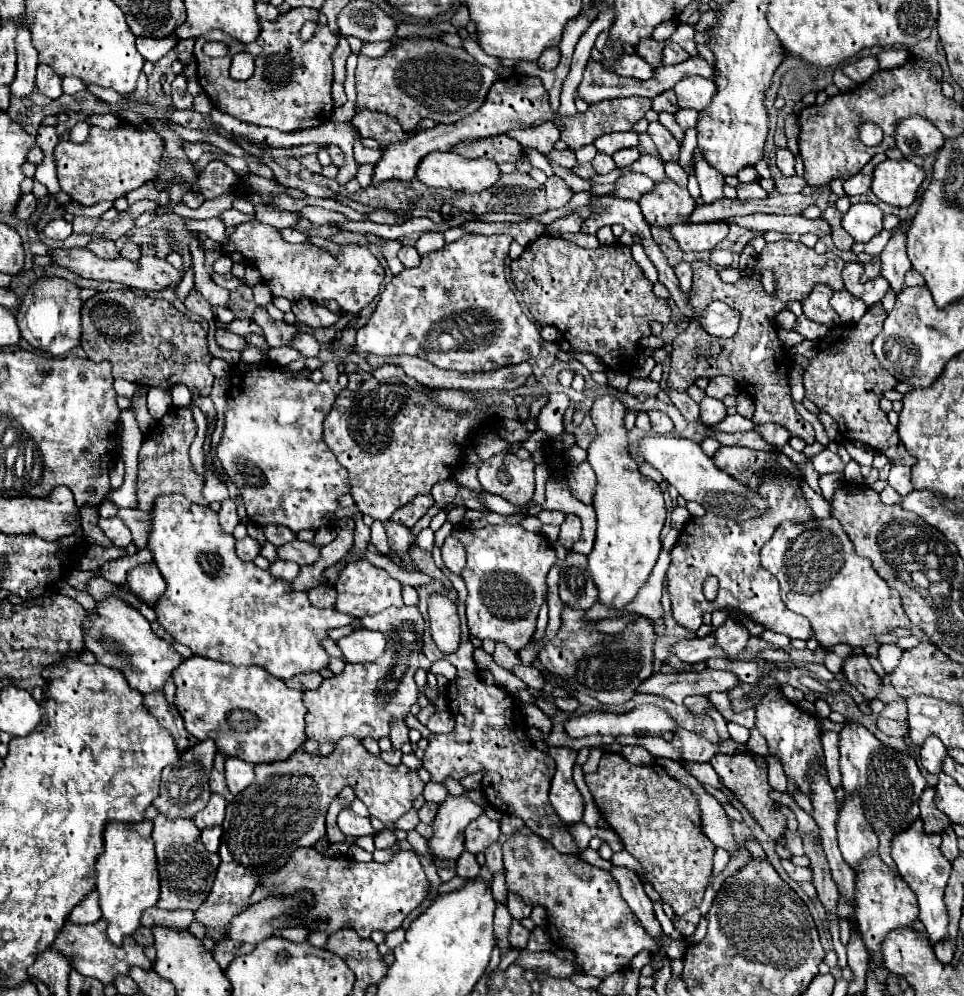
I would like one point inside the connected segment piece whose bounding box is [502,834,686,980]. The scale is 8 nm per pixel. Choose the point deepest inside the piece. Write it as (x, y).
(586, 914)

